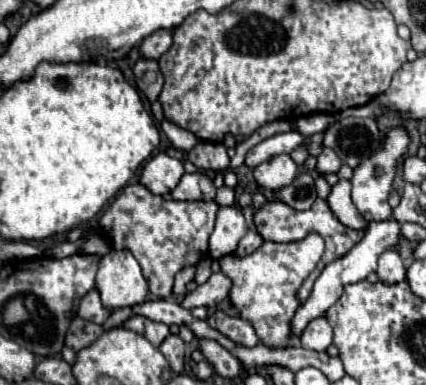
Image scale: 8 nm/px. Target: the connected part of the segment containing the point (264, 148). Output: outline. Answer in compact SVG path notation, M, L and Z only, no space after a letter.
M290 131L290 133L278 133L274 137L264 139L262 143L258 143L254 149L248 151L246 155L246 165L248 167L256 167L262 161L268 161L274 155L280 153L292 153L296 147L300 145L310 145L310 137L304 137L298 131Z

